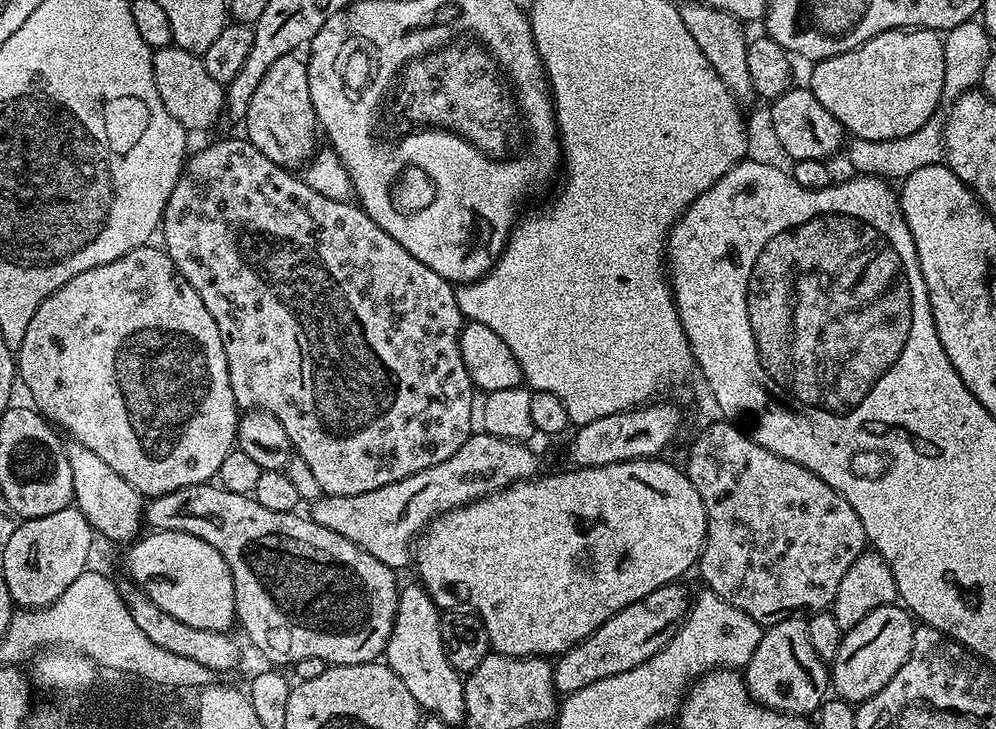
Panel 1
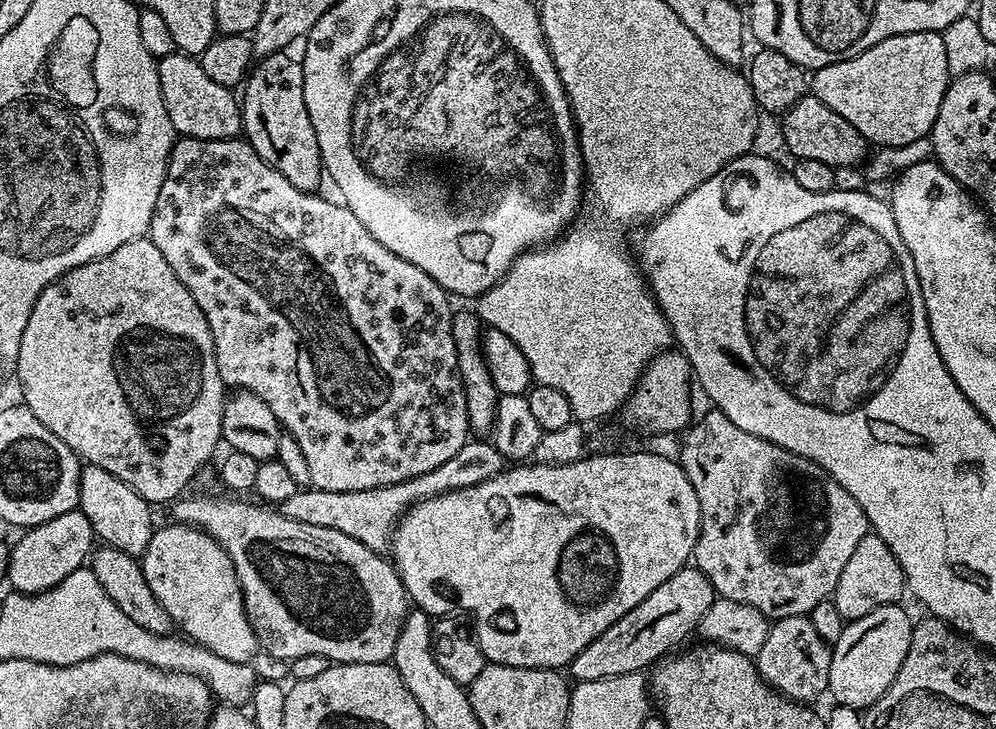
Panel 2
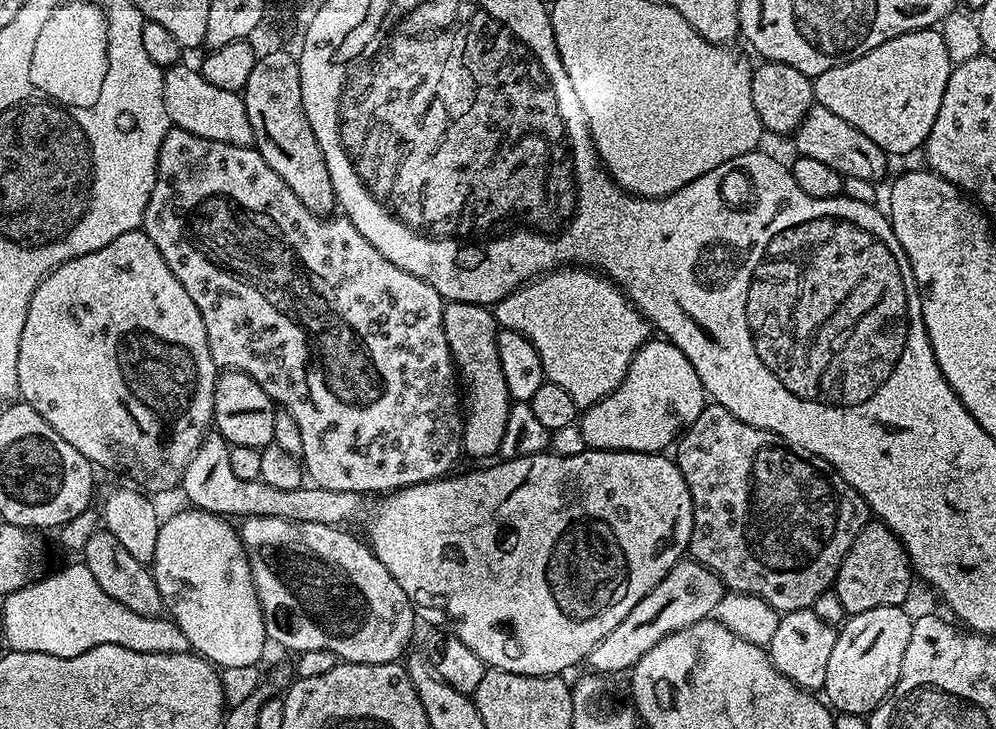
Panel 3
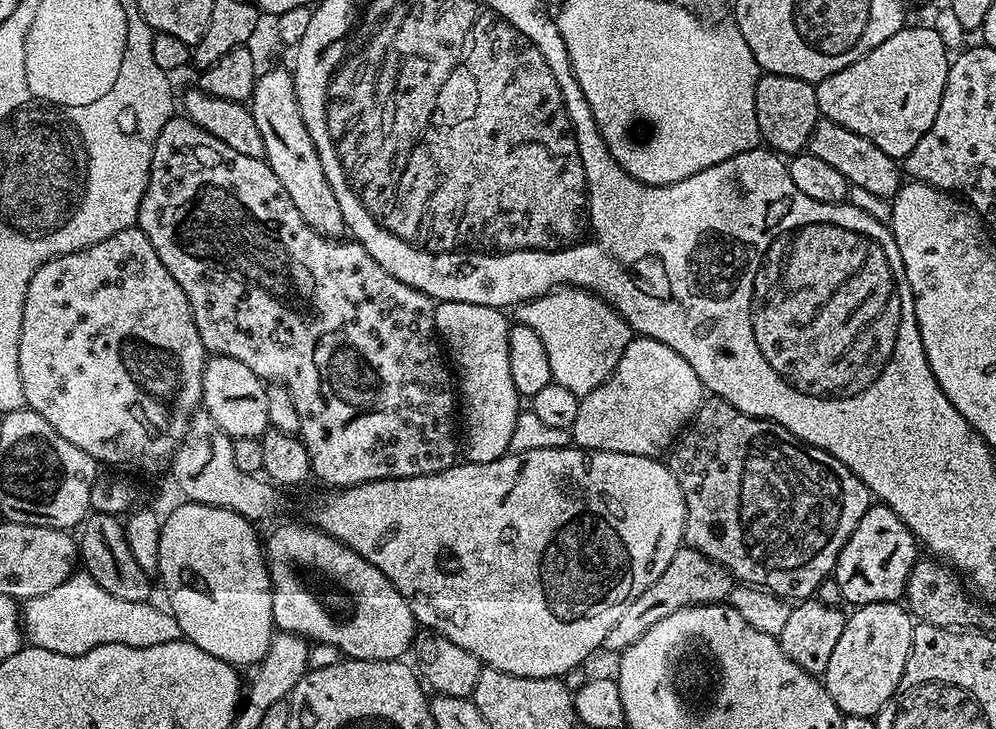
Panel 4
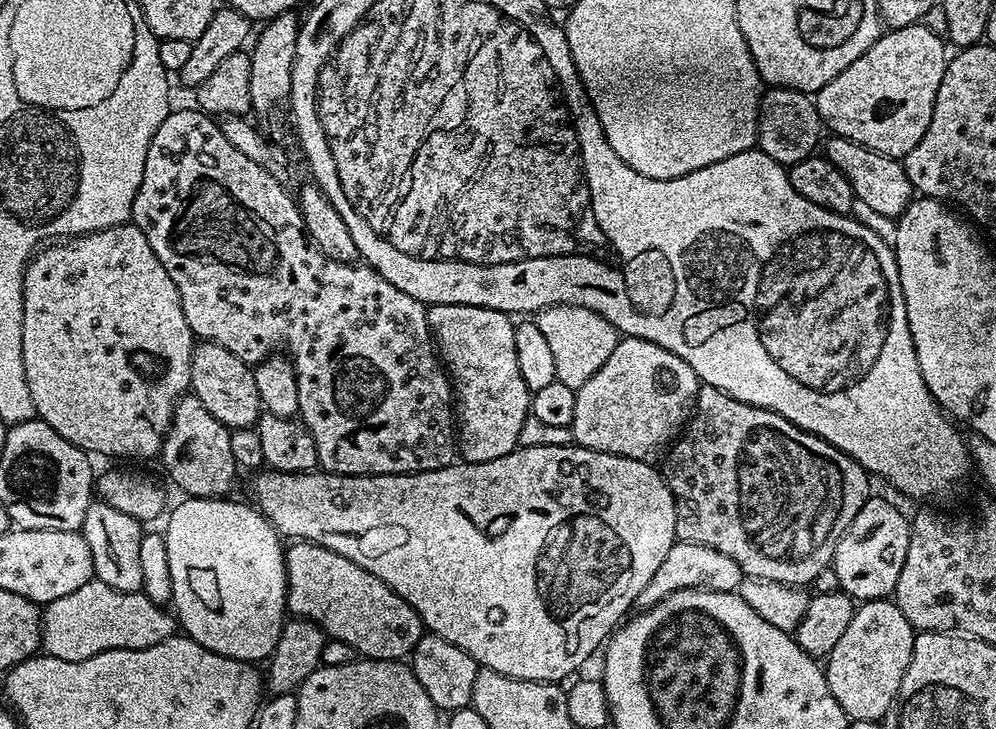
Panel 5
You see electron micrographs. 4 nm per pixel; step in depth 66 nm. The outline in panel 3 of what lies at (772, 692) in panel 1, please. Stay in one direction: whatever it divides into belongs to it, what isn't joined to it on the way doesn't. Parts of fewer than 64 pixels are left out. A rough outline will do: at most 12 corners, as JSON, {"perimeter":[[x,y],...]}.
{"perimeter":[[785,612],[766,645],[790,682],[823,689],[837,629]]}

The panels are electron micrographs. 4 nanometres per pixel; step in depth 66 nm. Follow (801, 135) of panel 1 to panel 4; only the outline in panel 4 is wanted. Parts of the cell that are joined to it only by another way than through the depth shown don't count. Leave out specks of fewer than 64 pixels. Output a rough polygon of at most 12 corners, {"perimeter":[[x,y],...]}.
{"perimeter":[[820,119],[807,151],[851,186],[891,198],[902,168],[874,142]]}

